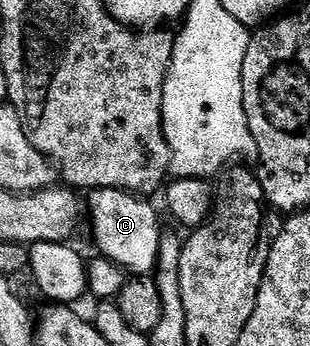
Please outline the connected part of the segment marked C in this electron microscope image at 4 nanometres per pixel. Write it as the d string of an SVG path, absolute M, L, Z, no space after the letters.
M101 189L90 192L85 207L89 215L91 211L91 235L99 246L98 254L102 258L112 259L132 276L154 272L164 232L159 231L159 215L151 201L129 191Z

